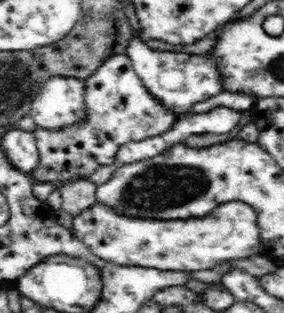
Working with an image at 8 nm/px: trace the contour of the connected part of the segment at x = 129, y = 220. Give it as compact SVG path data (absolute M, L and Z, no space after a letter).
M242 201L222 204L205 217L177 220L127 217L95 204L73 215L69 232L106 262L159 271L213 270L222 261L237 261L261 250L257 213Z

